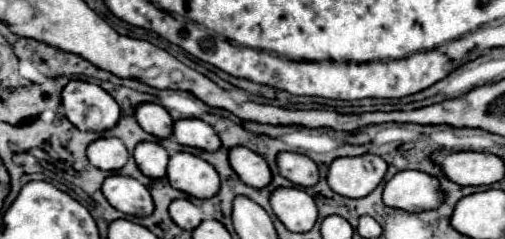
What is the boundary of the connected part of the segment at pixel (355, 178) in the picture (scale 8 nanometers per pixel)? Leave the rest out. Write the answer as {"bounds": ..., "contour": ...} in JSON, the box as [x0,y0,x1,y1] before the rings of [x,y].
{"bounds":[327,154,387,198],"contour":[[[363,154],[355,158],[337,158],[329,166],[327,182],[331,190],[345,198],[363,198],[371,194],[387,174],[387,162],[381,156]]]}

